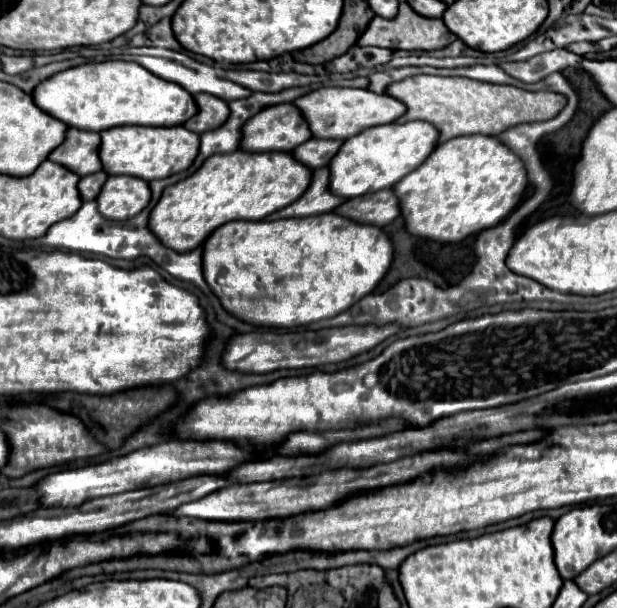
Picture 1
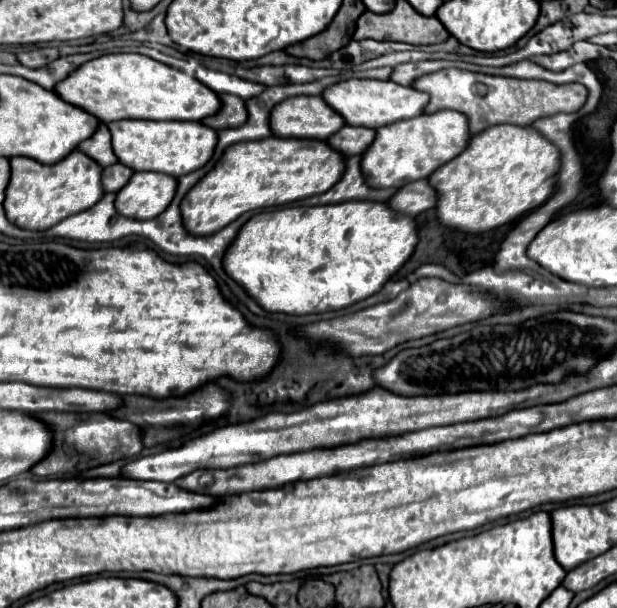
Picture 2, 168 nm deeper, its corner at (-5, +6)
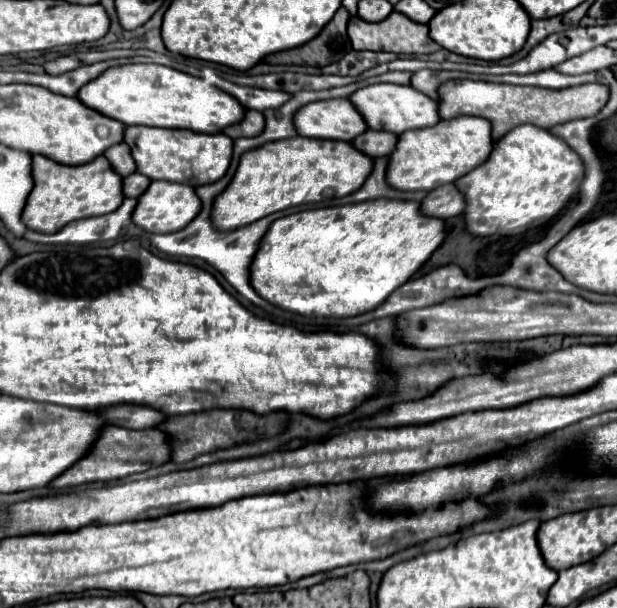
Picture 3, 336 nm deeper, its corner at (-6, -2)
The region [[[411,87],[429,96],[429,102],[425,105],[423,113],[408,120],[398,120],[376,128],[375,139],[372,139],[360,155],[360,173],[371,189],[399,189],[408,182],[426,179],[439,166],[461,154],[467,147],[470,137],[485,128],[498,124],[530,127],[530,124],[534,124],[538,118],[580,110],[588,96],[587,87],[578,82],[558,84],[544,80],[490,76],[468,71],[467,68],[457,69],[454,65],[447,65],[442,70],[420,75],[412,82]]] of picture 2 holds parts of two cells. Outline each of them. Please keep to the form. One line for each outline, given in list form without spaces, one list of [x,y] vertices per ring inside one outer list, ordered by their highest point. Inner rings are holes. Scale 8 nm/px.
[[[454,65],[420,75],[412,82],[411,87],[429,96],[429,102],[425,105],[423,113],[434,114],[441,110],[461,112],[467,117],[471,135],[498,124],[530,127],[530,124],[534,124],[535,120],[541,117],[576,112],[580,110],[588,96],[587,87],[578,82],[558,84],[544,80],[490,76],[468,71],[467,68],[457,69]]]
[[[455,110],[398,120],[375,129],[375,139],[360,155],[360,173],[371,189],[399,189],[408,182],[428,178],[439,166],[461,154],[471,136],[467,117]]]

